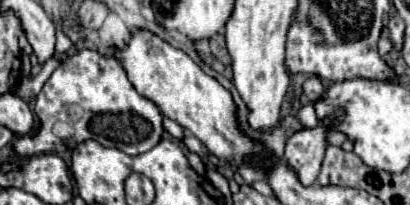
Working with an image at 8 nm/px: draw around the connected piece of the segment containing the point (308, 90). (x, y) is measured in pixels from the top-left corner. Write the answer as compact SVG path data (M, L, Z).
M309 76L307 82L303 84L303 92L305 92L305 96L311 102L315 102L315 100L319 100L325 94L325 86L323 86L323 82L317 76Z

